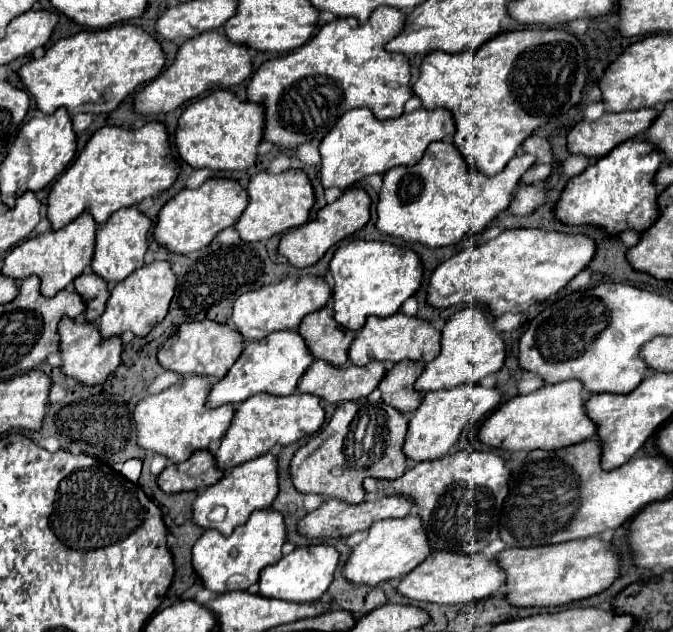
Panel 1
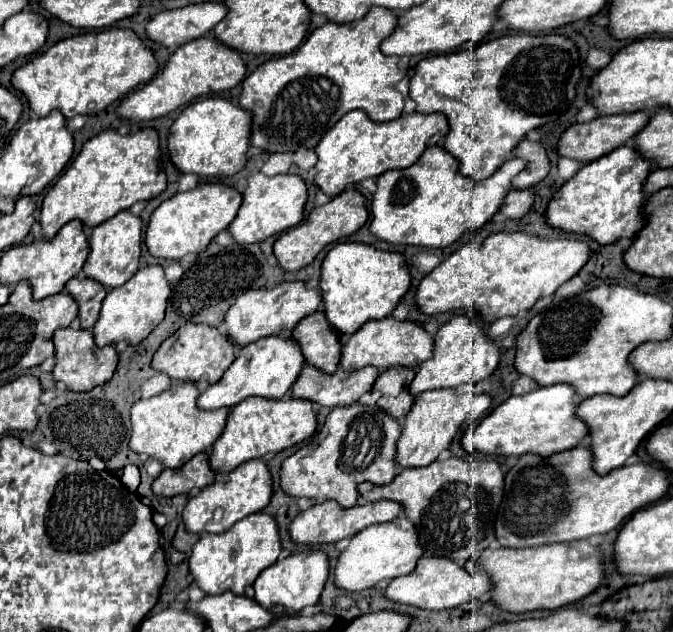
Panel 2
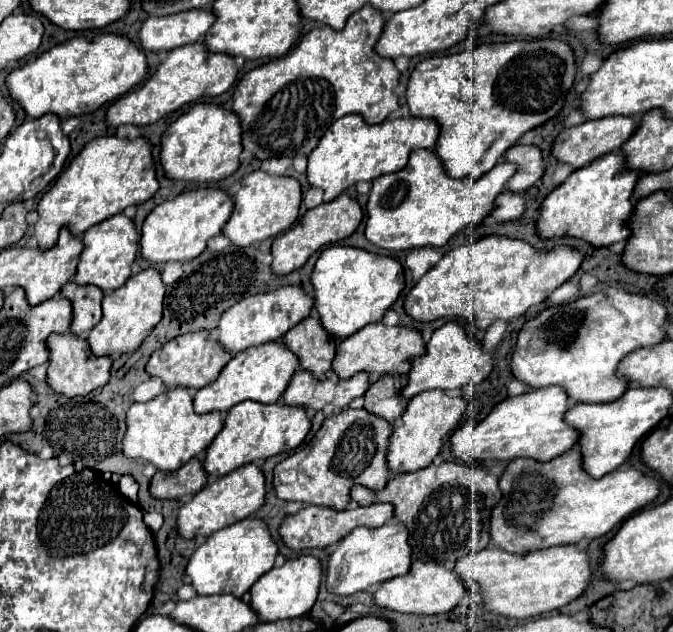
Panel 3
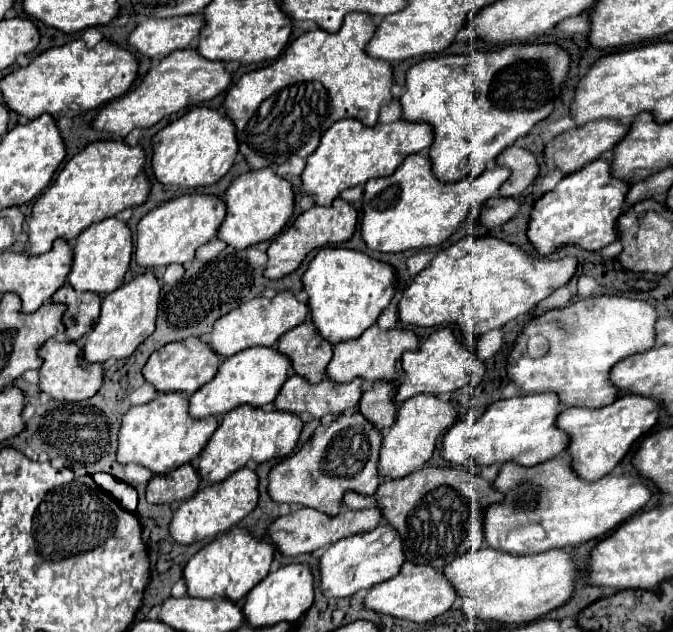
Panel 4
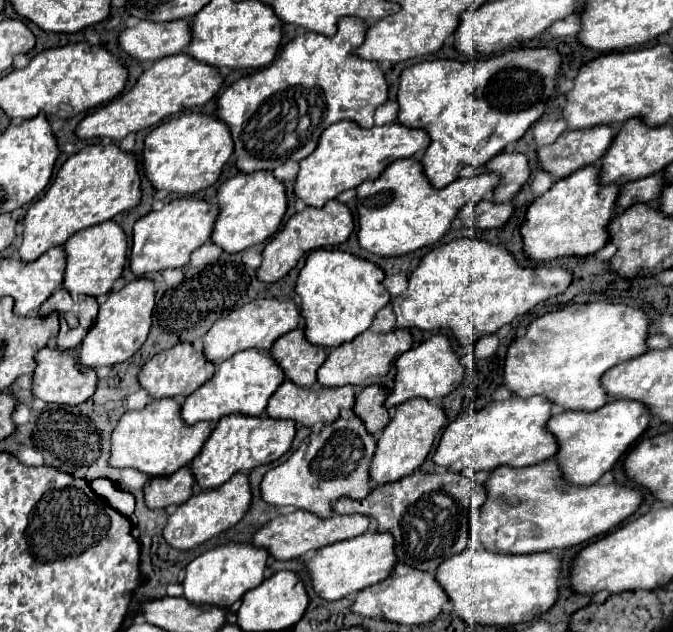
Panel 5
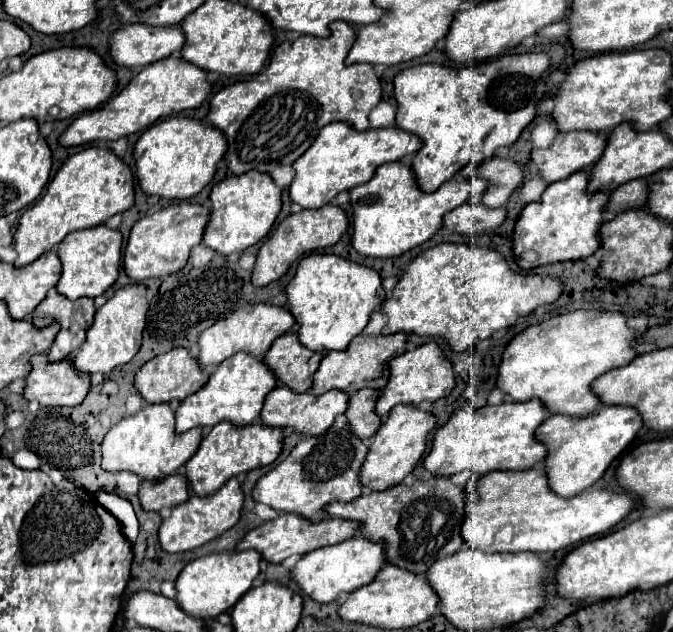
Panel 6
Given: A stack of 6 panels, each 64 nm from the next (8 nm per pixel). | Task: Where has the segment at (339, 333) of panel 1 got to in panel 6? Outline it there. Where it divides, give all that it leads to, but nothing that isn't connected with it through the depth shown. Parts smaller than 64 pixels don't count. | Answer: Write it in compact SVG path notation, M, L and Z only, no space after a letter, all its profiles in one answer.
M286 332L278 340L274 340L272 348L262 358L262 362L276 376L278 384L288 386L292 392L308 392L310 390L312 376L314 376L320 360L322 360L322 356L318 356L318 352L306 352L306 348L302 348L302 344L298 344L298 340L294 340L294 332Z

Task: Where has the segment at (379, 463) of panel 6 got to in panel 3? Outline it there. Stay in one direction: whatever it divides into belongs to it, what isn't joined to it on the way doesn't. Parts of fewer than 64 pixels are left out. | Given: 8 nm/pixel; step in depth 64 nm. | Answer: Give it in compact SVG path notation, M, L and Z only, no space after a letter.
M438 390L420 392L410 400L410 404L406 404L404 414L400 416L400 424L394 428L388 440L388 452L386 452L388 470L392 474L404 474L426 468L440 452L444 438L448 438L448 434L464 420L466 420L466 400L462 396L450 398L446 392Z

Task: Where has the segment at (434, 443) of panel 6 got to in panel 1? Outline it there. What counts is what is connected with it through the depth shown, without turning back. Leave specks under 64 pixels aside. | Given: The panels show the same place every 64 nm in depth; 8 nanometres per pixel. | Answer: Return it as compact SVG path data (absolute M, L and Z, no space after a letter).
M578 380L546 384L532 394L514 396L494 410L478 430L478 440L484 446L506 452L558 450L596 436L596 424L584 412L584 388Z

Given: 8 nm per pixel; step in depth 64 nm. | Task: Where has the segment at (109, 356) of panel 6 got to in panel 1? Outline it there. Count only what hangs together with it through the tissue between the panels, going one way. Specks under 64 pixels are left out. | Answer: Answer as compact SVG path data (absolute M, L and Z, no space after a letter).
M152 262L148 266L138 268L134 274L130 274L126 280L118 282L110 298L106 302L106 310L98 320L98 330L104 340L112 336L122 336L124 332L132 332L138 338L148 336L148 332L160 324L168 312L170 300L174 298L176 288L176 276L170 270L170 262Z

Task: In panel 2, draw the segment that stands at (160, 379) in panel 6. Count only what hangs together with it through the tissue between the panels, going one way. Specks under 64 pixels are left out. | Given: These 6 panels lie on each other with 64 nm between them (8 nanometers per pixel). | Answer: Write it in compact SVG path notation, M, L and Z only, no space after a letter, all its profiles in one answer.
M188 324L182 326L154 352L150 366L156 372L166 374L172 382L208 380L208 384L214 384L222 378L222 372L234 362L234 356L236 356L236 348L230 348L230 344L222 340L222 334L218 334L216 328L210 328L208 324Z

